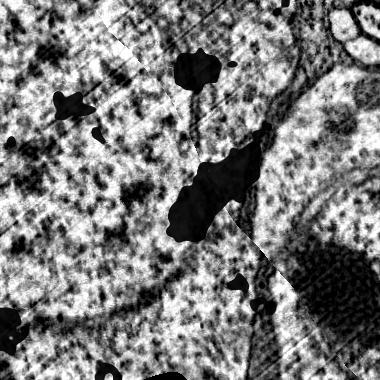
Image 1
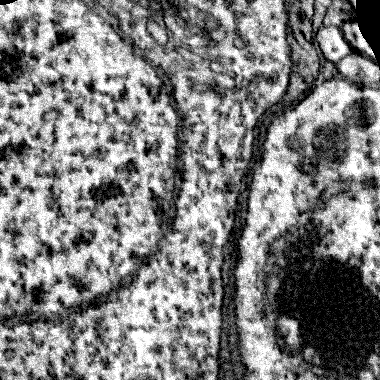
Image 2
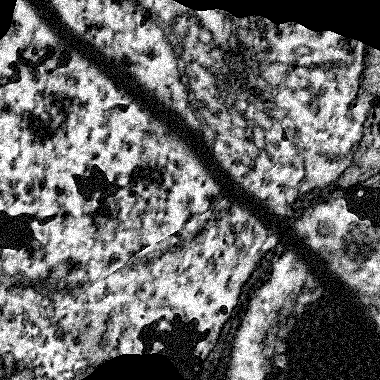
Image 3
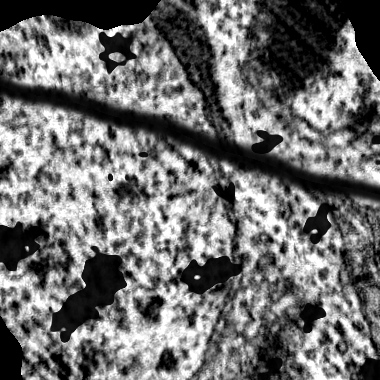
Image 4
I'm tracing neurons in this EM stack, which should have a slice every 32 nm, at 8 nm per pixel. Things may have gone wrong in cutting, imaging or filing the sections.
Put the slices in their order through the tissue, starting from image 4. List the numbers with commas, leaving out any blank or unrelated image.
4, 1, 3, 2

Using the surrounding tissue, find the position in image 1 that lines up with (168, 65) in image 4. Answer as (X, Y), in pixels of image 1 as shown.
(242, 345)

